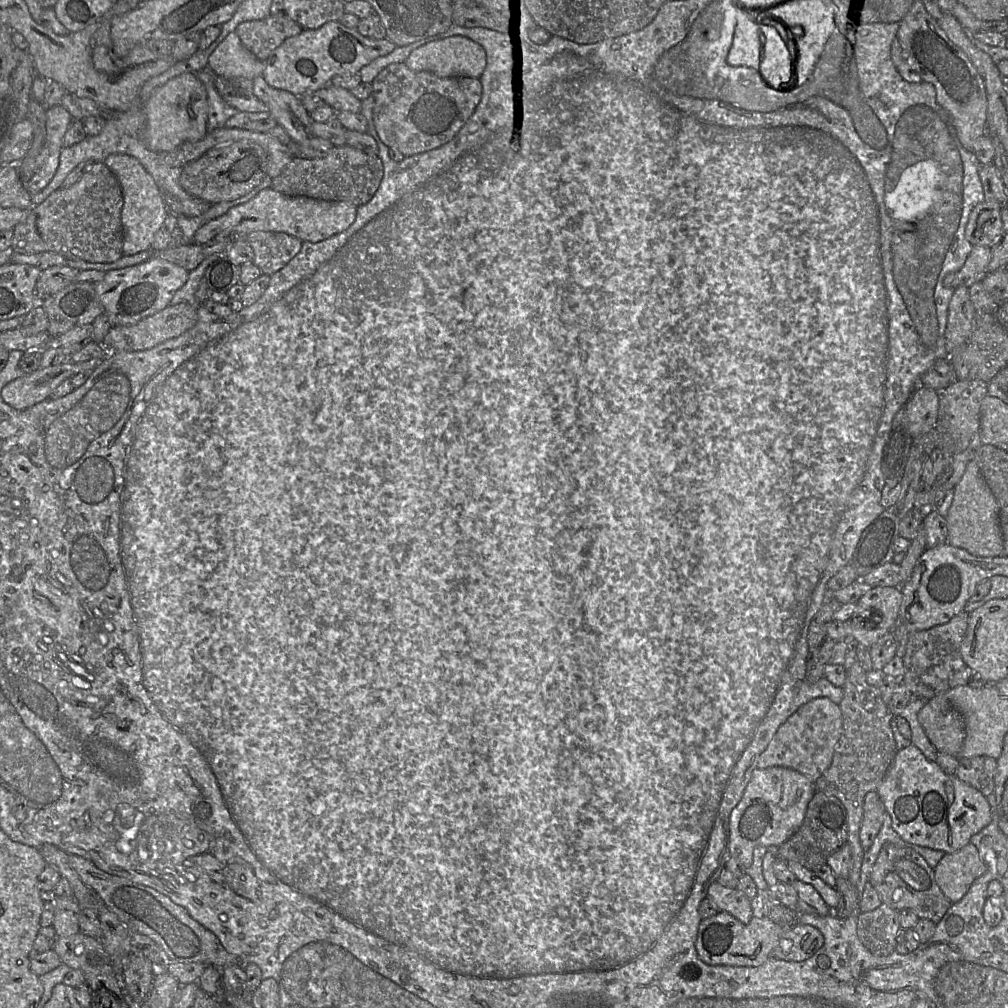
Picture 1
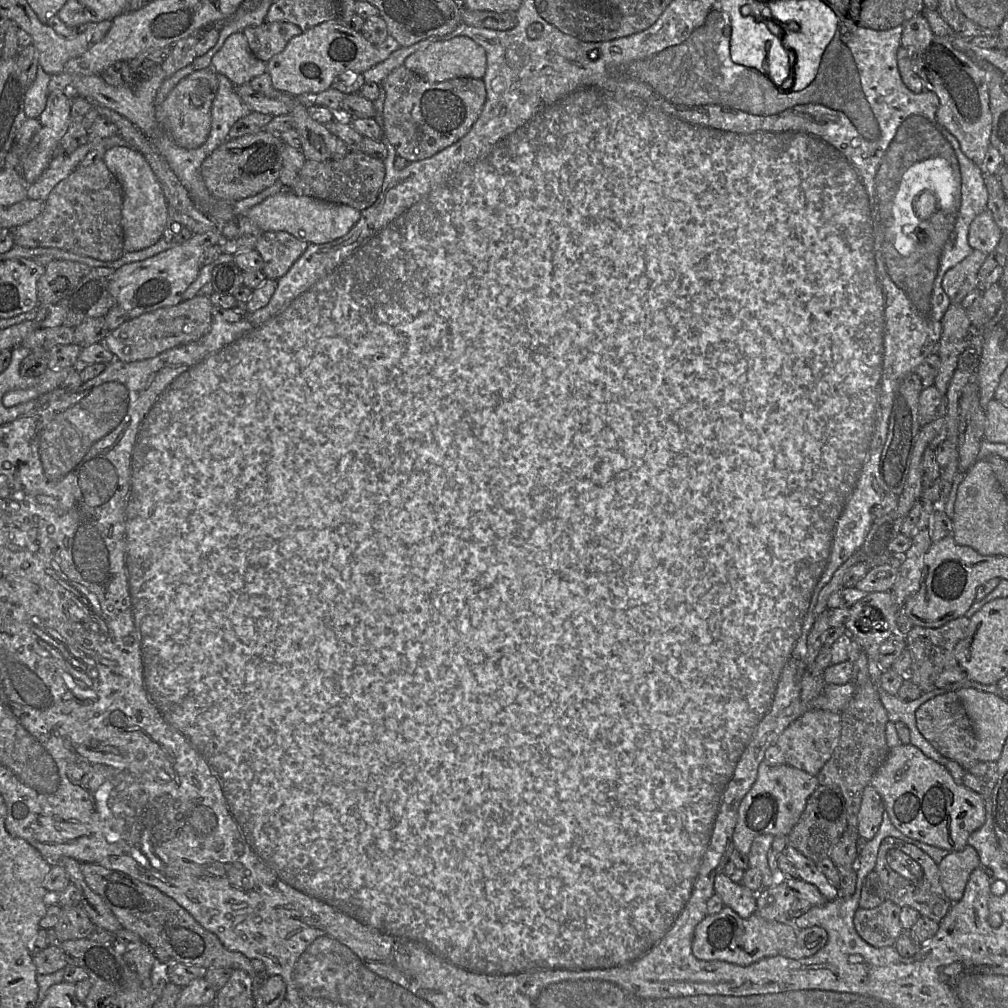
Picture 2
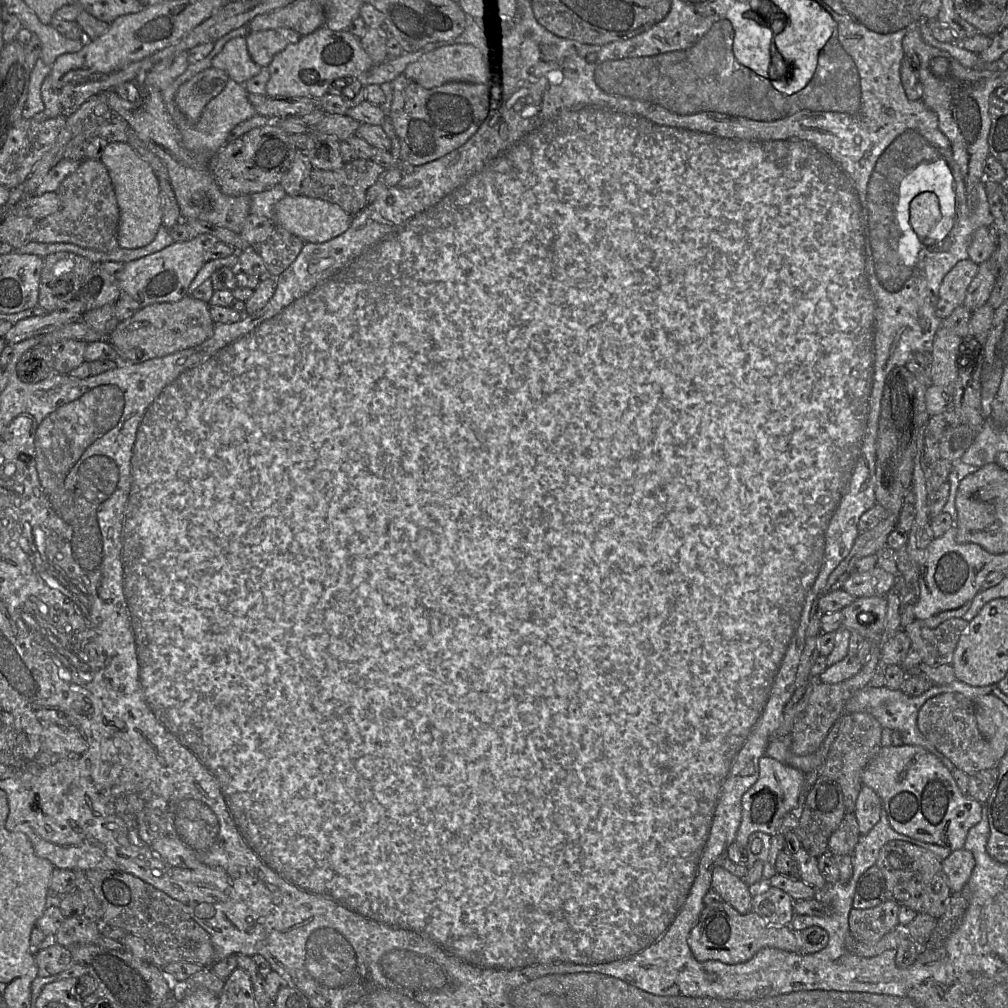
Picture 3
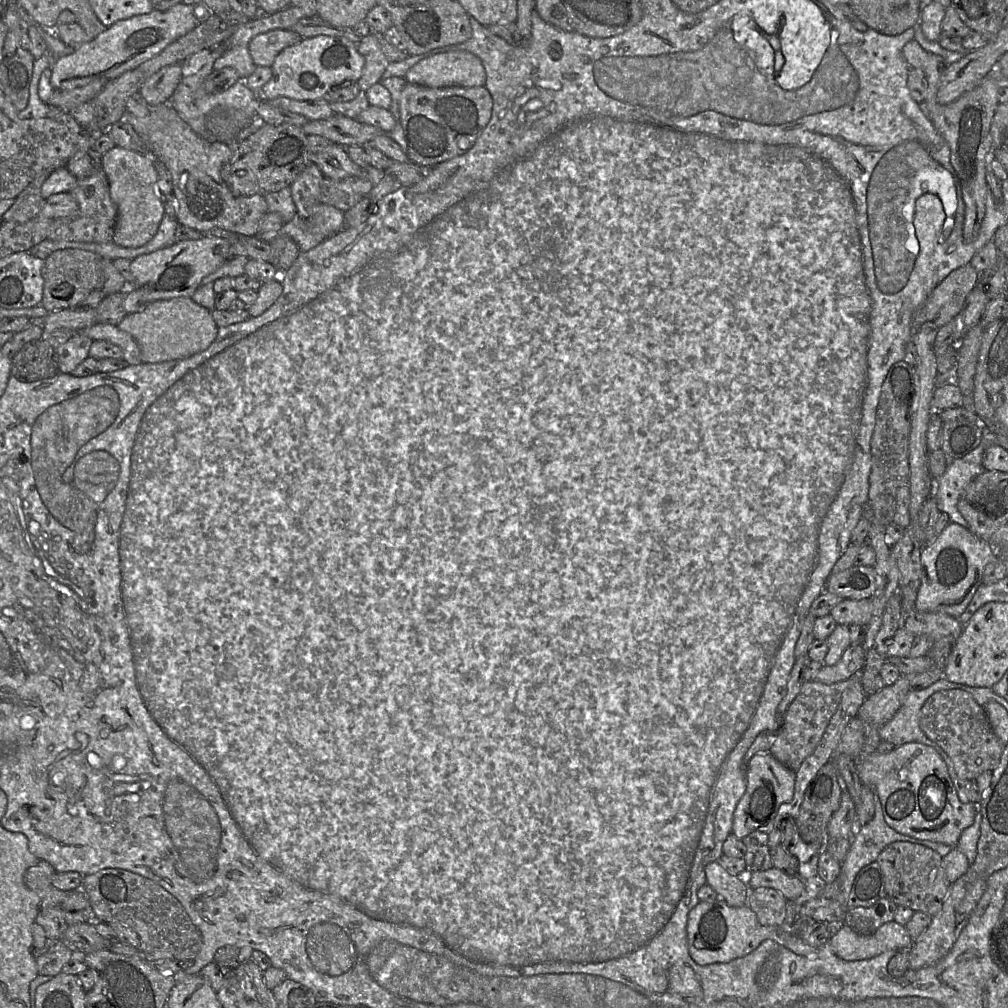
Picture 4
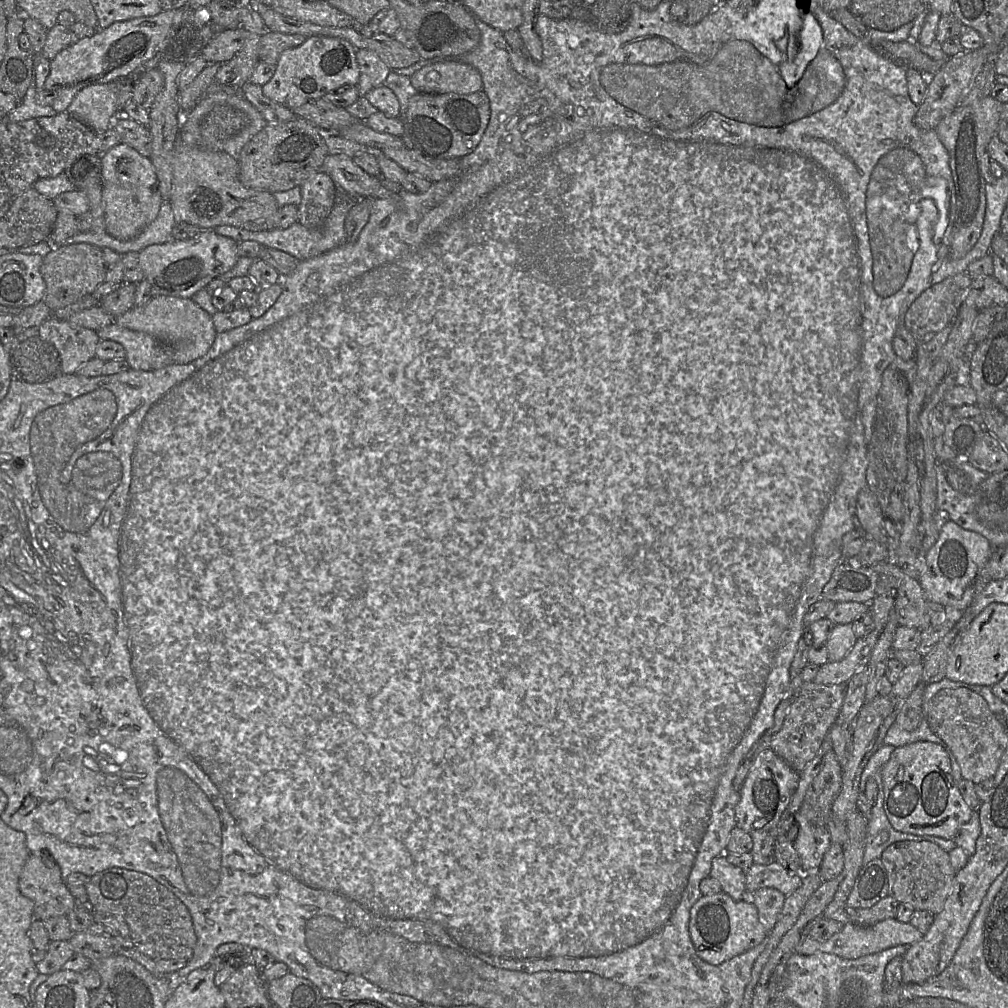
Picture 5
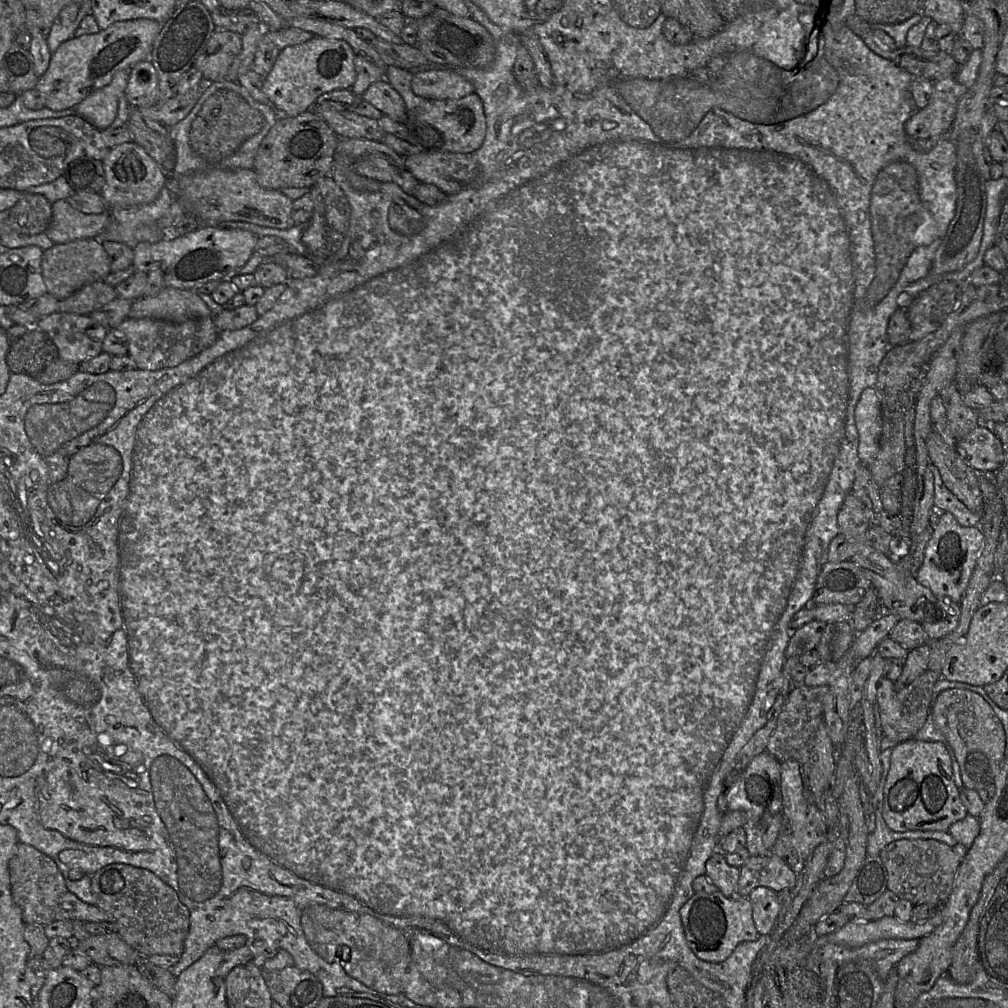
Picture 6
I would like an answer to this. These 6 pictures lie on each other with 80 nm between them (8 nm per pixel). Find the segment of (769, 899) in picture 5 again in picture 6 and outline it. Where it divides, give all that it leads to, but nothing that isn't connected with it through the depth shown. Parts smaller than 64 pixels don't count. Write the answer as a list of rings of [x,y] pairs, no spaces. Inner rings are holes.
[[[757,887],[748,898],[757,931],[760,935],[770,934],[781,912],[781,895],[768,887]]]

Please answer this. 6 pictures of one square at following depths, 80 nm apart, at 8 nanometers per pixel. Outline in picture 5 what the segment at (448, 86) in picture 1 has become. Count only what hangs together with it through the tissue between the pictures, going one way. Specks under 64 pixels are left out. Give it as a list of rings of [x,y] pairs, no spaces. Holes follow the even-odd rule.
[[[482,90],[471,94],[414,95],[406,110],[403,142],[409,149],[417,150],[435,159],[462,158],[475,150],[490,121],[490,102]]]

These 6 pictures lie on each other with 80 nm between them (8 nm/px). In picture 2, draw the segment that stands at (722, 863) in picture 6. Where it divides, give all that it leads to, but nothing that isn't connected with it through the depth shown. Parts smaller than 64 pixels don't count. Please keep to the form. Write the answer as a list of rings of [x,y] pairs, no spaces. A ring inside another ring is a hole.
[[[724,873],[715,877],[714,892],[722,898],[725,906],[742,918],[748,918],[756,912],[756,894],[742,883],[733,882]]]

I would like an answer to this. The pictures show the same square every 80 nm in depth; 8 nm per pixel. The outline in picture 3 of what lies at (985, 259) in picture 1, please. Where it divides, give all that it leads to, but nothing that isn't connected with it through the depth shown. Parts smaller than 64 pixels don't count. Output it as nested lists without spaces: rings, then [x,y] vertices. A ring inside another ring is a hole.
[[[970,260],[958,262],[944,277],[938,292],[936,315],[944,320],[963,304],[967,290],[978,273],[979,265]]]

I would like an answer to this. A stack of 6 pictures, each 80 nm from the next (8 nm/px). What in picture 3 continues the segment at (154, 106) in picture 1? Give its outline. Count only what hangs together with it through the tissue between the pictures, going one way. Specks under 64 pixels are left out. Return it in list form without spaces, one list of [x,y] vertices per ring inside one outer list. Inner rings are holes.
[[[212,67],[193,76],[177,91],[175,102],[180,112],[189,122],[196,123],[205,106],[224,90],[229,79],[226,72]]]

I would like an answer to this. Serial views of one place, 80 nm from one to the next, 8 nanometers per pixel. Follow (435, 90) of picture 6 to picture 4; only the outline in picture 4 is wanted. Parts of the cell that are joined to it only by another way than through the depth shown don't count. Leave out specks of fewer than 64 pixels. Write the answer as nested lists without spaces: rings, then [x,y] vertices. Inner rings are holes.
[[[451,51],[428,56],[410,69],[405,80],[428,88],[484,86],[486,74],[480,59],[468,51]]]

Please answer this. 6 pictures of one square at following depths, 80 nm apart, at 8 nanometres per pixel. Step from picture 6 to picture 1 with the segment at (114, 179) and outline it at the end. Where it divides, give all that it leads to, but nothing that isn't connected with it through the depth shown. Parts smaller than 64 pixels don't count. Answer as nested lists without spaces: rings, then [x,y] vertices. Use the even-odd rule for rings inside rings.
[[[114,153],[109,155],[104,163],[116,175],[123,191],[124,206],[121,219],[124,232],[124,255],[134,255],[151,249],[156,233],[169,214],[155,180],[138,159],[130,155]]]

